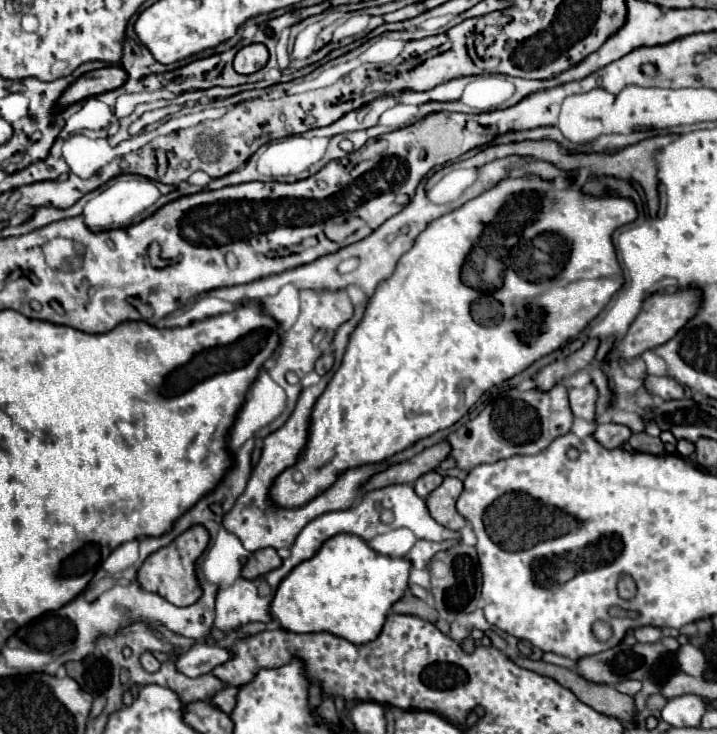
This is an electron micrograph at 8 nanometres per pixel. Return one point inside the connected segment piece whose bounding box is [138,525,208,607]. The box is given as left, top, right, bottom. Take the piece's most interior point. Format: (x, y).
(169, 572)

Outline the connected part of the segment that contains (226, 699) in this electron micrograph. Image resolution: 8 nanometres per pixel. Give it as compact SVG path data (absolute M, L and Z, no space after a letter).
M226 687L226 689L222 689L222 693L216 693L210 701L212 701L220 711L230 713L230 711L234 709L234 705L236 705L236 693L238 693L236 687Z

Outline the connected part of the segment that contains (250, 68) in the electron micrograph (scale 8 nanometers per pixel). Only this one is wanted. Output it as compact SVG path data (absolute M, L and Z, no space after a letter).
M252 43L242 47L236 57L234 57L234 69L238 73L256 73L258 69L262 69L268 61L268 49L262 43Z

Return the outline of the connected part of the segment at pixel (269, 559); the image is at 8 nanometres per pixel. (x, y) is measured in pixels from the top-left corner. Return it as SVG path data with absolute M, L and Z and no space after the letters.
M260 549L260 551L254 551L244 569L242 569L242 577L244 579L256 579L256 577L262 577L266 573L270 573L272 569L278 569L278 565L282 565L282 559L278 557L276 549Z

